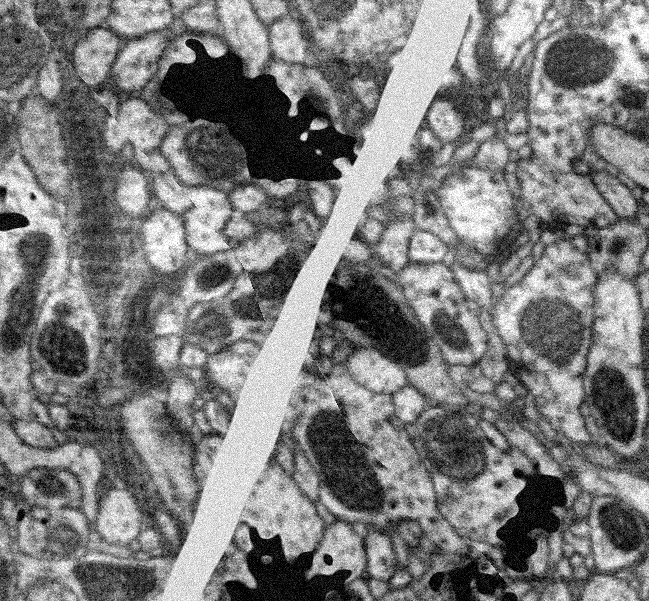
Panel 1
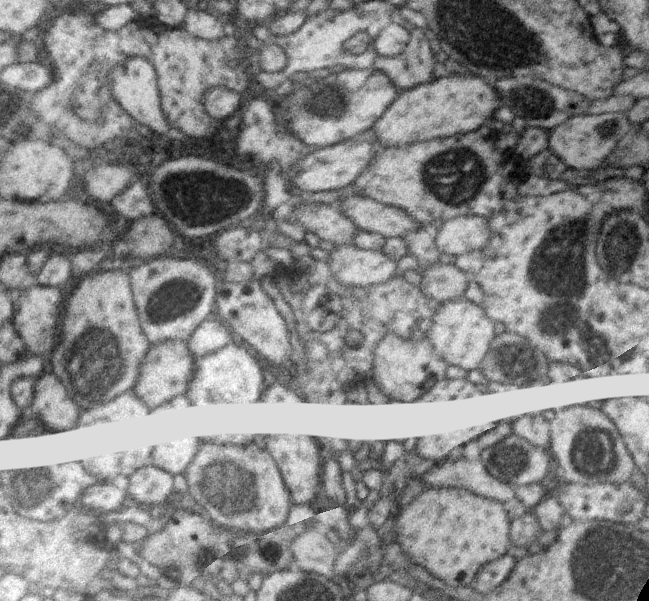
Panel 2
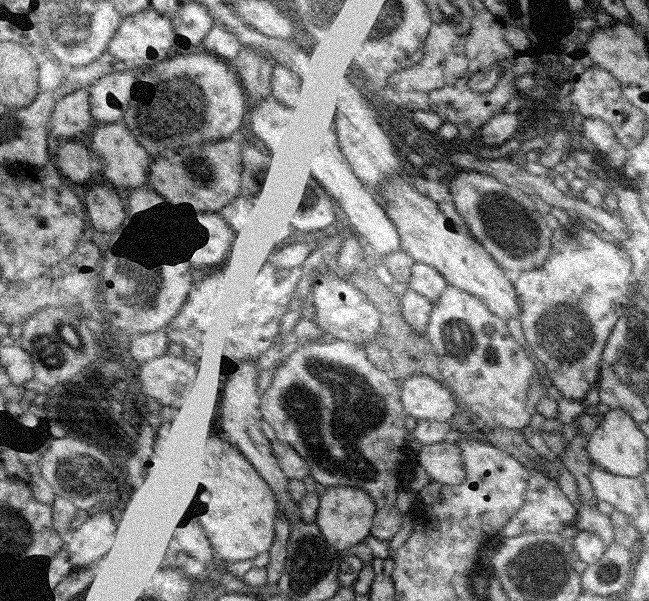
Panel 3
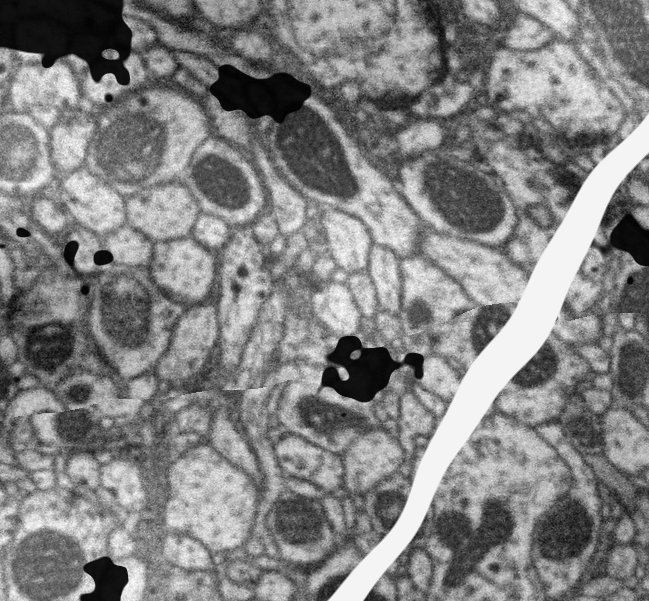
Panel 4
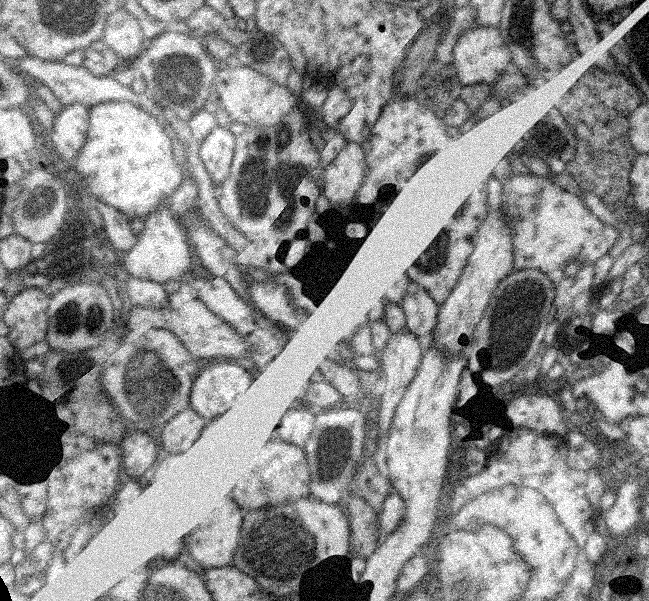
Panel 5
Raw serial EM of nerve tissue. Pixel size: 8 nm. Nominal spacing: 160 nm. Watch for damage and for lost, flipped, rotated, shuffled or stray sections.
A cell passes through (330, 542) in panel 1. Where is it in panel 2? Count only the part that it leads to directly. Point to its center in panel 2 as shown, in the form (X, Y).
(461, 332)

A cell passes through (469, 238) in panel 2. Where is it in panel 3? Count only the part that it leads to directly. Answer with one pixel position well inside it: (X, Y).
(427, 399)

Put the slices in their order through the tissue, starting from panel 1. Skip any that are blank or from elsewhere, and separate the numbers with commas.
1, 3, 5, 4, 2

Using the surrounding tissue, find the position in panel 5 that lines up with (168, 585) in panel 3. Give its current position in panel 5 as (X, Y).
(41, 100)

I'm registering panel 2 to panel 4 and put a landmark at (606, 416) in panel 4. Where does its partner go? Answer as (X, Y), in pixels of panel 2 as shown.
(539, 139)

